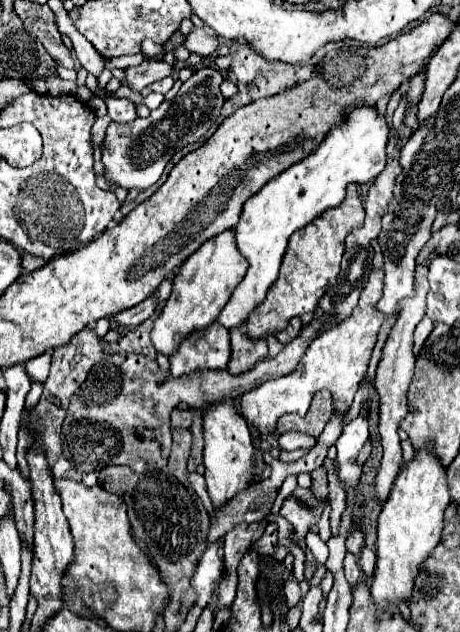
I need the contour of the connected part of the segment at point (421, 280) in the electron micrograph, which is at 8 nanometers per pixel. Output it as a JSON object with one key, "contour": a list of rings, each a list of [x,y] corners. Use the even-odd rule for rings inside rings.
{"contour":[[[428,266],[424,268],[416,268],[416,294],[410,300],[402,300],[400,306],[400,318],[396,322],[396,326],[390,332],[390,338],[384,346],[384,358],[378,364],[378,372],[376,372],[376,380],[374,386],[378,390],[380,396],[380,444],[384,448],[382,454],[382,462],[380,462],[380,470],[376,474],[376,484],[374,484],[374,498],[384,504],[390,488],[396,480],[396,474],[400,470],[400,462],[402,462],[402,448],[400,448],[400,438],[398,438],[398,424],[400,420],[408,414],[408,404],[406,404],[406,388],[410,386],[410,378],[414,374],[414,354],[410,354],[410,340],[412,340],[412,332],[416,328],[416,324],[426,316],[426,294],[428,294]]]}

